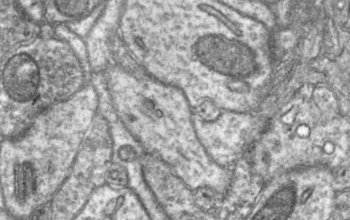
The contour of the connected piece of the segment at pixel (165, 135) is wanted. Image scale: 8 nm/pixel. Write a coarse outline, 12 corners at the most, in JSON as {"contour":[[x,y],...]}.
{"contour":[[112,62],[116,112],[192,191],[224,196],[232,169],[199,142],[184,92]]}

